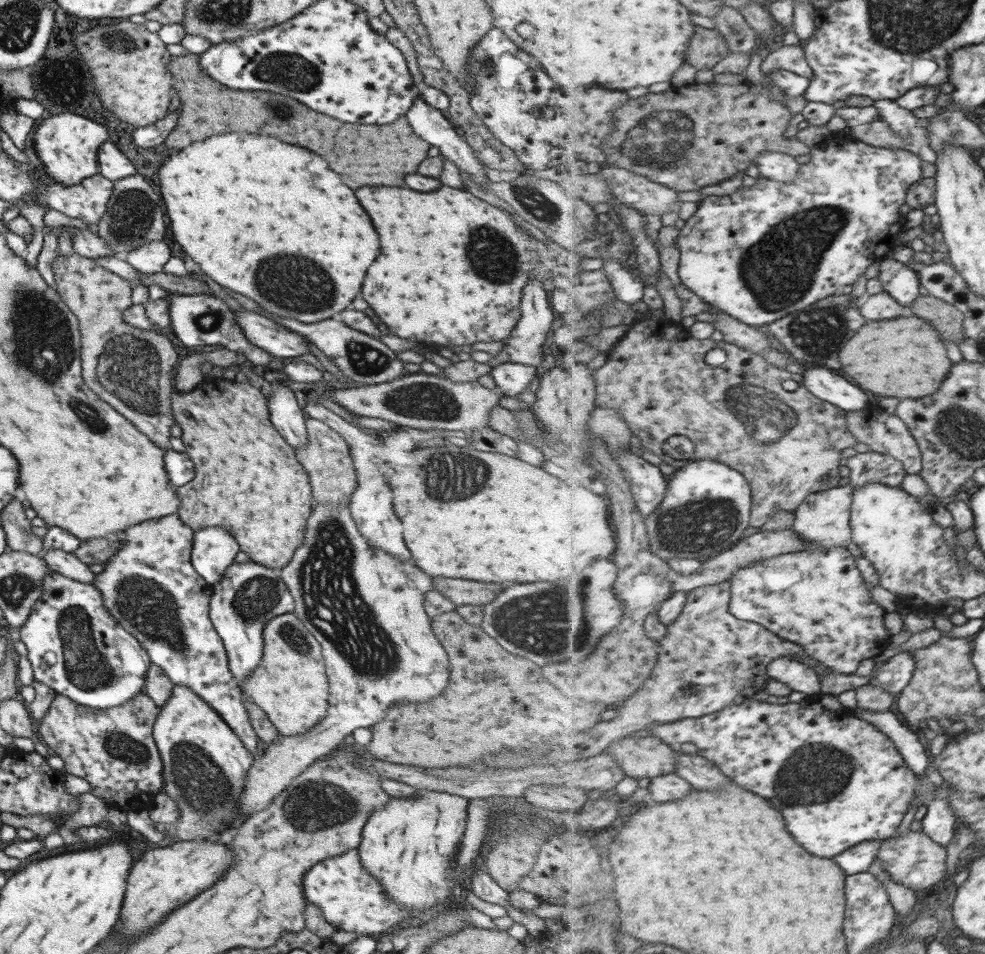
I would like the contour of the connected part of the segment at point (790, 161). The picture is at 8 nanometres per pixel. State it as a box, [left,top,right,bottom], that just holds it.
[755,151,802,183]

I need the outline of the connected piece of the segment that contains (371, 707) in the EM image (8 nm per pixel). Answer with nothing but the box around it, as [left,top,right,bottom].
[238,506,450,819]

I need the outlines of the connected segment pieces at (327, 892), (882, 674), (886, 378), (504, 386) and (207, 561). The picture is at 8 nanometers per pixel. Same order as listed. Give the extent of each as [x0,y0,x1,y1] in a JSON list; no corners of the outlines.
[[302,849,406,935],[871,651,915,694],[840,315,954,400],[489,362,537,398],[190,527,239,585]]

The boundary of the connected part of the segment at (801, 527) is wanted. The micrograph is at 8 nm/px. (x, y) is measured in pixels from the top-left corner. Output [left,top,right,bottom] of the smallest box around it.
[792,484,854,549]

